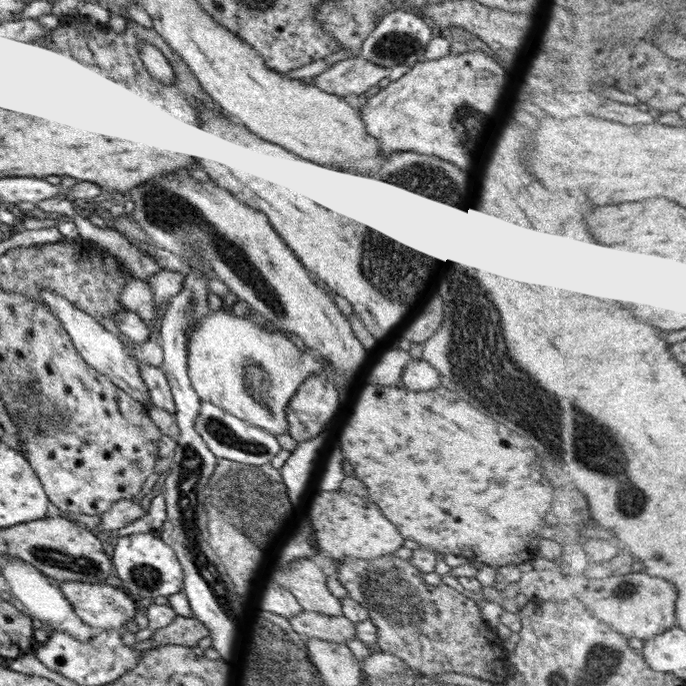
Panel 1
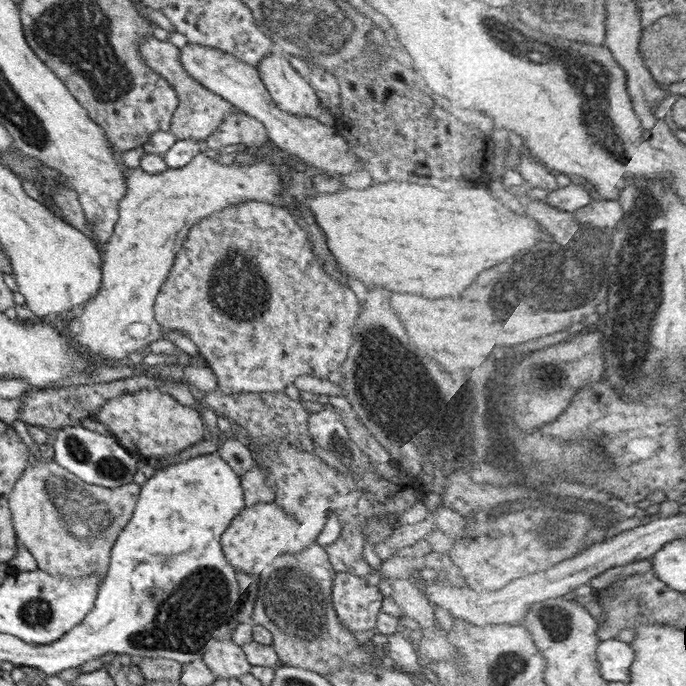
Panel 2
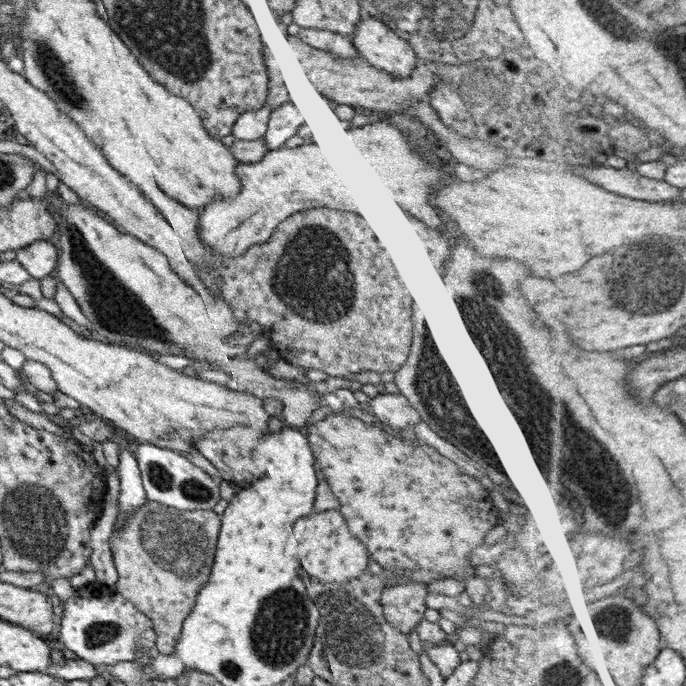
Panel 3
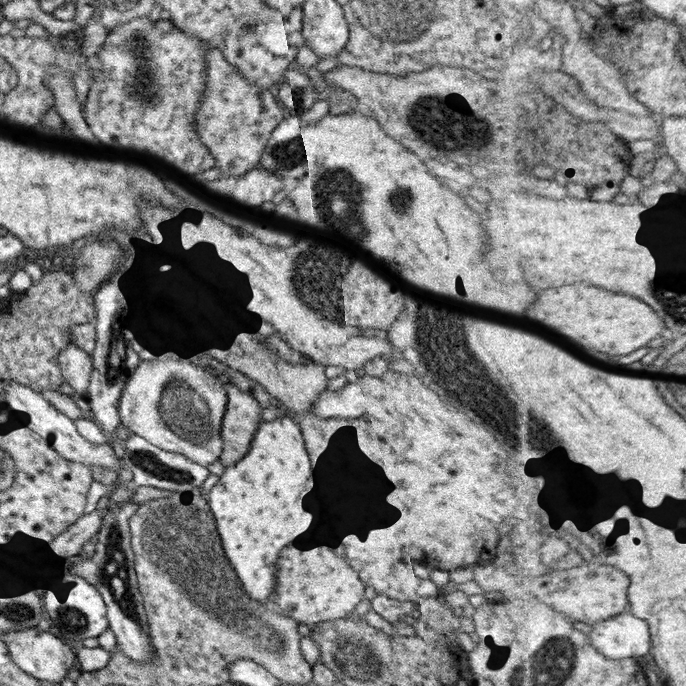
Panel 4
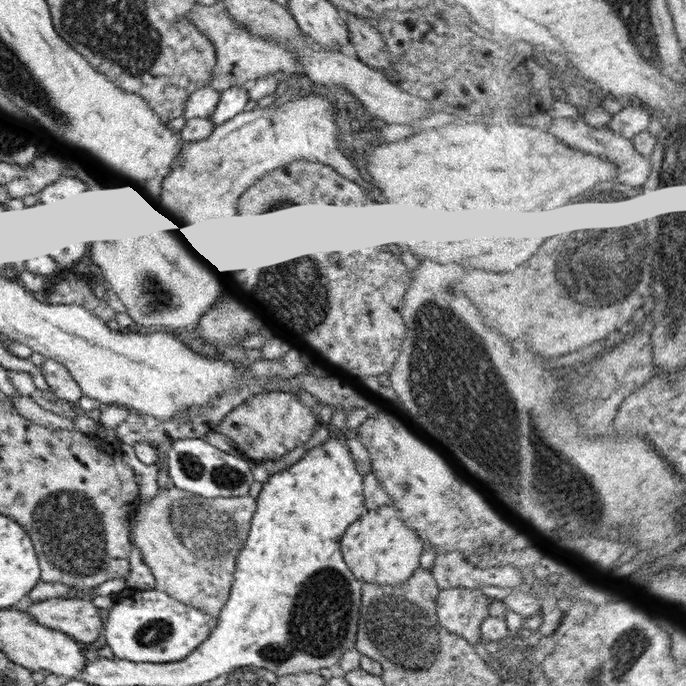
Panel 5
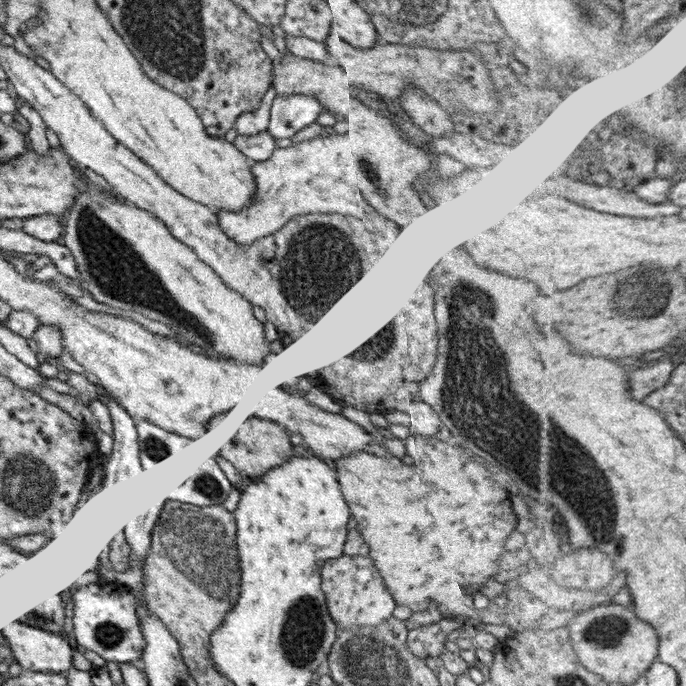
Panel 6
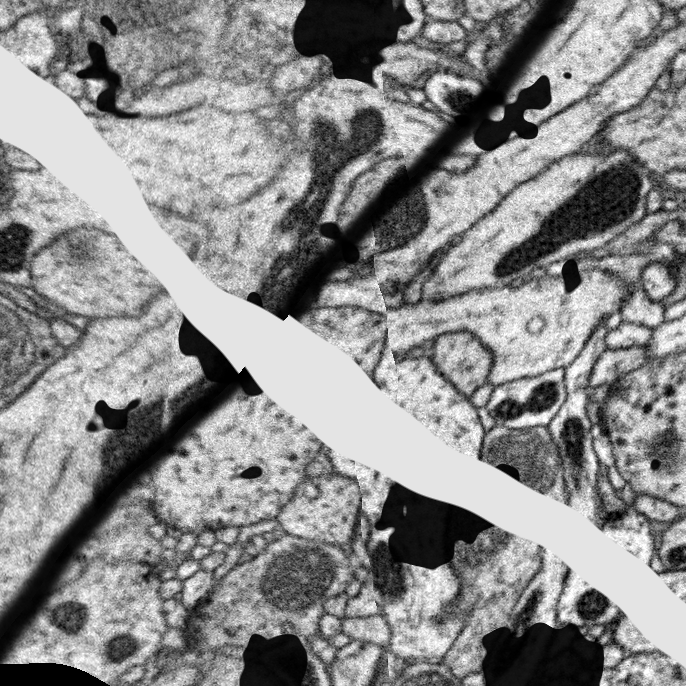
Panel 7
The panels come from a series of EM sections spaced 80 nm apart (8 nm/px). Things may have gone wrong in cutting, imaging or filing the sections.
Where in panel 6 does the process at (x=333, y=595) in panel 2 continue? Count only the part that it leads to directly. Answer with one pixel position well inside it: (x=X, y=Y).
(x=426, y=641)

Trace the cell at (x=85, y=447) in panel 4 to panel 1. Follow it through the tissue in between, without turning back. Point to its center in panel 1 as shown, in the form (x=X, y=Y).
(x=104, y=352)

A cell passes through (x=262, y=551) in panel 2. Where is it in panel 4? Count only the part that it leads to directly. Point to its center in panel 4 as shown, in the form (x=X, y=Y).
(x=313, y=585)

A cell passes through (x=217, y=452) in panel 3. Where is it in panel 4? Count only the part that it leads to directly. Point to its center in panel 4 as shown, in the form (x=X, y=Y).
(x=243, y=416)

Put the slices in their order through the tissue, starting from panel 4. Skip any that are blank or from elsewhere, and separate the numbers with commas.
4, 1, 7, 6, 3, 5, 2

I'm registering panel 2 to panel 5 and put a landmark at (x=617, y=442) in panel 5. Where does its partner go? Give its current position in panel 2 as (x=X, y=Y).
(x=570, y=421)

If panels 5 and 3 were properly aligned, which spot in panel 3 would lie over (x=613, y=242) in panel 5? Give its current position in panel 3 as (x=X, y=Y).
(x=657, y=265)

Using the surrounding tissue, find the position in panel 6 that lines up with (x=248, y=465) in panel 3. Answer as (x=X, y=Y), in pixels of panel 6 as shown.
(x=259, y=456)

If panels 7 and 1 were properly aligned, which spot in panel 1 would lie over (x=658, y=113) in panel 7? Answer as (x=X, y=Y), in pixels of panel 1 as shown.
(x=126, y=80)

